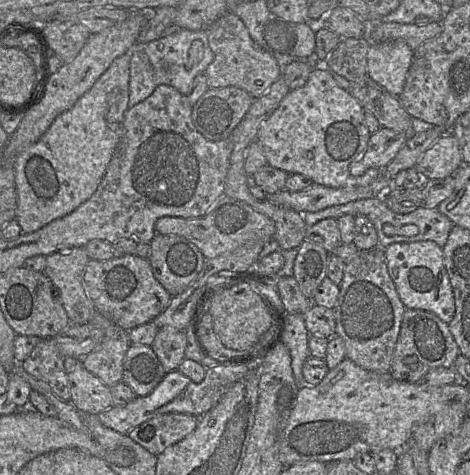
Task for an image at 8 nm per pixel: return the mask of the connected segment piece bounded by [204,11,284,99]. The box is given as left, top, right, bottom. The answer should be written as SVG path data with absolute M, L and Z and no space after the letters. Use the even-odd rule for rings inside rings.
M233 11L225 12L207 30L209 46L214 54L214 60L204 72L210 89L238 87L256 99L280 78L284 63L271 51L253 42L246 26Z

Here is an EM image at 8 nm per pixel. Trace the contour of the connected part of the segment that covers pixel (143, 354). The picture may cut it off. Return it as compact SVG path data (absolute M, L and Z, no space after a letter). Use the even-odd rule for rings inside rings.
M129 346L124 357L122 382L127 384L136 396L144 397L151 393L165 374L151 346Z

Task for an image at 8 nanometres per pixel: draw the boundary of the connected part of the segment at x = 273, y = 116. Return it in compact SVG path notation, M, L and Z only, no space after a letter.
M314 64L314 67L309 75L309 78L304 86L296 89L291 89L287 95L281 100L278 107L261 123L257 134L257 141L260 143L264 156L267 159L267 164L270 166L283 170L290 174L301 174L310 178L313 183L332 187L332 188L344 188L355 186L367 186L371 184L382 172L383 169L370 168L361 176L352 176L349 172L349 167L352 162L357 160L359 155L363 155L371 133L365 124L364 118L365 111L359 101L354 98L348 91L340 87L332 76L331 71L327 67Z

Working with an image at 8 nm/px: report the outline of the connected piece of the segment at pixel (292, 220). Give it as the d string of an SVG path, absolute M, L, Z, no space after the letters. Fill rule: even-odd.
M279 207L275 226L276 231L273 239L278 242L282 251L299 248L305 240L307 225L300 212L291 208Z

